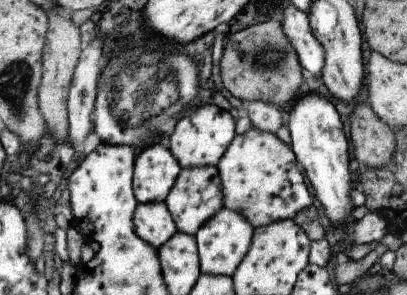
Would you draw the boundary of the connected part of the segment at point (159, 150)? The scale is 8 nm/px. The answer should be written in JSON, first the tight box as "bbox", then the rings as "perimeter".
{"bbox":[131,144,180,202],"perimeter":[[[166,144],[144,147],[133,160],[131,187],[136,202],[163,201],[180,169]]]}

